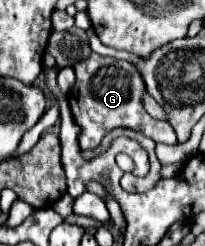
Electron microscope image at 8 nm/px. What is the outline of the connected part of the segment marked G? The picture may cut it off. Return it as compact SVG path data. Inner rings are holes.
M91 53L87 59L73 65L77 81L73 89L69 91L69 107L73 113L75 123L79 125L79 147L93 149L101 143L103 135L115 127L131 127L143 131L147 137L151 137L155 143L177 143L175 131L167 121L153 119L141 103L141 97L145 93L145 85L137 69L127 61L117 61L113 57L101 57L97 53Z

